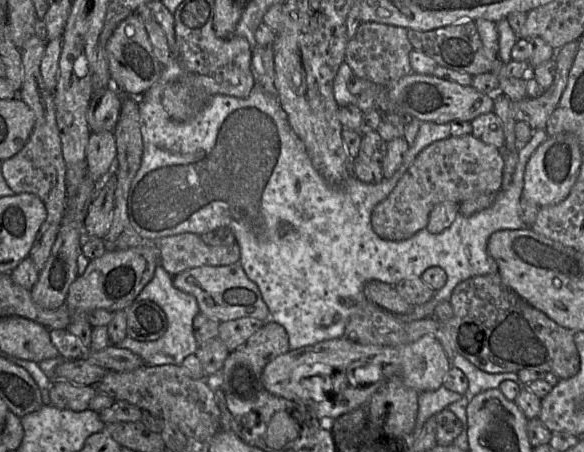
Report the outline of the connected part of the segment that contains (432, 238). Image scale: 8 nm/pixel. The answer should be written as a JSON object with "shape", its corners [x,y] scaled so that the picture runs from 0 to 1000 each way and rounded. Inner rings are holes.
{"shape":[[[267,184],[247,206],[241,226],[235,226],[245,343],[219,434],[223,496],[250,533],[313,515],[346,520],[377,502],[394,504],[411,546],[409,582],[423,613],[442,633],[461,686],[461,708],[488,726],[497,774],[587,746],[596,706],[615,677],[628,670],[623,633],[630,622],[647,619],[678,631],[687,619],[719,613],[729,595],[748,588],[765,608],[762,631],[731,670],[707,677],[697,695],[678,697],[690,710],[741,701],[747,675],[771,666],[783,628],[801,615],[853,602],[849,577],[834,558],[836,529],[846,513],[909,504],[894,491],[887,460],[901,363],[916,332],[940,305],[933,285],[913,288],[908,312],[889,321],[877,400],[865,423],[849,429],[839,458],[805,480],[784,473],[776,493],[752,518],[723,507],[695,531],[670,533],[651,527],[639,511],[635,469],[670,427],[728,325],[772,301],[769,272],[721,270],[707,321],[699,327],[688,363],[668,394],[656,394],[647,407],[627,407],[603,387],[584,407],[568,412],[536,367],[522,319],[493,268],[469,188],[464,201],[437,186],[421,217],[372,210],[329,263],[303,270],[291,261],[277,232],[277,208],[288,186]],[[479,491],[497,493],[503,513],[479,520]]]}

